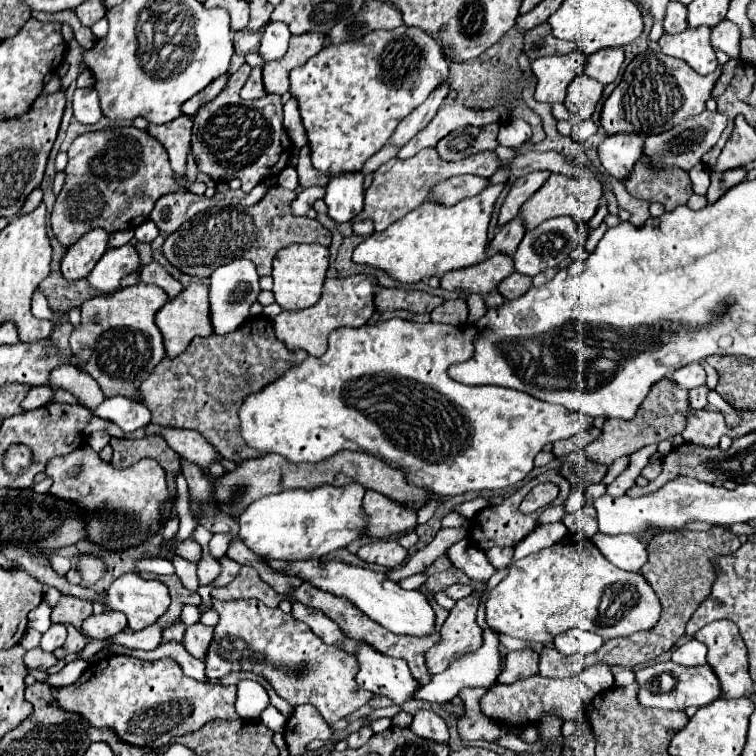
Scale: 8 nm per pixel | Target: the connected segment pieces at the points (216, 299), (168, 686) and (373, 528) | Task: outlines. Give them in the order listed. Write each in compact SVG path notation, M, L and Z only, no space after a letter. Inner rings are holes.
M239 258L239 260L233 260L233 262L225 264L225 266L219 266L219 268L211 274L211 284L209 284L209 310L211 310L211 326L213 326L213 334L223 336L223 334L235 332L243 322L247 322L247 318L249 318L249 308L251 308L253 302L257 302L259 292L261 292L261 288L259 288L259 274L257 274L255 264L253 264L251 260ZM241 284L243 284L243 286L249 286L249 292L245 292L243 296L239 296L239 298L235 300L235 290L237 290L237 286L241 286Z
M113 654L107 660L103 658L91 664L75 684L53 688L53 698L63 712L75 712L83 716L89 722L89 726L111 728L121 738L121 742L127 742L131 746L155 748L155 750L167 746L175 736L199 730L211 720L239 720L239 714L235 712L235 698L237 698L235 686L195 682L193 678L187 678L183 670L179 670L179 664L171 662L171 658L147 662L129 654Z
M367 490L363 496L363 512L367 514L367 530L363 536L387 538L393 534L405 534L415 528L417 514L389 500L379 492Z

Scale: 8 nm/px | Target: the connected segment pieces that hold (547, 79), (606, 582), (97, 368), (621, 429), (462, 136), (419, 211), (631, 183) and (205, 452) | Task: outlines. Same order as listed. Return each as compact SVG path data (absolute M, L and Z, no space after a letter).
M571 52L565 56L545 56L531 62L531 70L537 78L535 100L557 104L565 100L569 82L585 66L585 56L581 52Z
M567 534L561 542L529 554L517 562L511 562L509 574L489 590L487 598L487 626L497 634L509 634L531 642L553 642L553 638L571 628L599 634L603 640L623 638L639 630L649 630L657 624L661 614L661 602L641 574L625 572L613 566L589 538L581 534Z
M135 284L113 294L101 294L81 304L81 324L71 332L71 352L77 354L85 346L93 348L87 374L103 388L119 388L129 384L129 398L137 396L137 388L165 356L163 338L155 326L157 310L167 302L167 294L153 284Z
M663 378L661 382L655 382L647 394L647 398L641 402L637 416L633 420L605 420L601 434L595 442L587 444L581 452L587 460L609 466L613 460L621 456L629 456L637 450L641 450L647 444L659 444L661 440L669 440L683 432L685 428L685 416L689 412L689 400L687 390L675 386L671 380Z
M489 124L485 128L463 126L459 130L453 130L443 140L439 140L435 150L441 160L457 162L457 160L463 160L467 156L485 152L485 150L495 150L497 132L499 132L499 124Z
M506 182L489 186L473 198L465 198L455 206L439 206L425 202L383 232L371 234L353 250L355 264L367 264L383 270L387 276L401 284L415 284L419 280L437 276L451 270L461 270L485 260L487 226L491 220L493 204Z
M641 160L627 176L627 182L623 182L627 192L639 200L645 202L659 202L665 206L665 210L673 210L681 204L687 204L687 200L693 194L689 174L671 168L671 170L649 170Z
M147 424L145 436L159 434L167 446L171 446L177 454L187 458L189 462L199 464L201 468L209 468L217 458L221 458L215 448L195 430L181 430L181 428L161 428L157 424Z

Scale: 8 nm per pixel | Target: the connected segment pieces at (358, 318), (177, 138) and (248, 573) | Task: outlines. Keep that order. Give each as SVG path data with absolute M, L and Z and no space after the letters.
M357 274L349 278L331 278L323 284L323 294L319 302L311 308L297 310L297 312L281 312L273 318L275 336L289 346L289 350L305 350L309 356L319 356L327 350L327 336L333 330L343 326L365 326L367 320L373 316L374 288L376 279L369 274Z
M179 116L175 118L175 122L167 122L161 126L149 126L149 134L167 148L171 166L179 178L185 176L185 158L191 148L191 126L193 124L189 116Z
M243 566L243 570L237 574L237 578L233 582L229 582L223 588L213 588L211 590L213 598L217 600L245 600L245 598L257 598L261 600L265 606L273 608L279 604L279 594L259 578L259 574L249 568Z

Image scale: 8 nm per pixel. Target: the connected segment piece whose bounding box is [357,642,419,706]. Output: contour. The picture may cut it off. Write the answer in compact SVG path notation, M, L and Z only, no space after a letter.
M359 642L359 674L357 684L373 694L381 694L401 706L413 698L419 688L417 680L411 676L407 662L391 656L383 656L377 650L371 650L369 644Z

